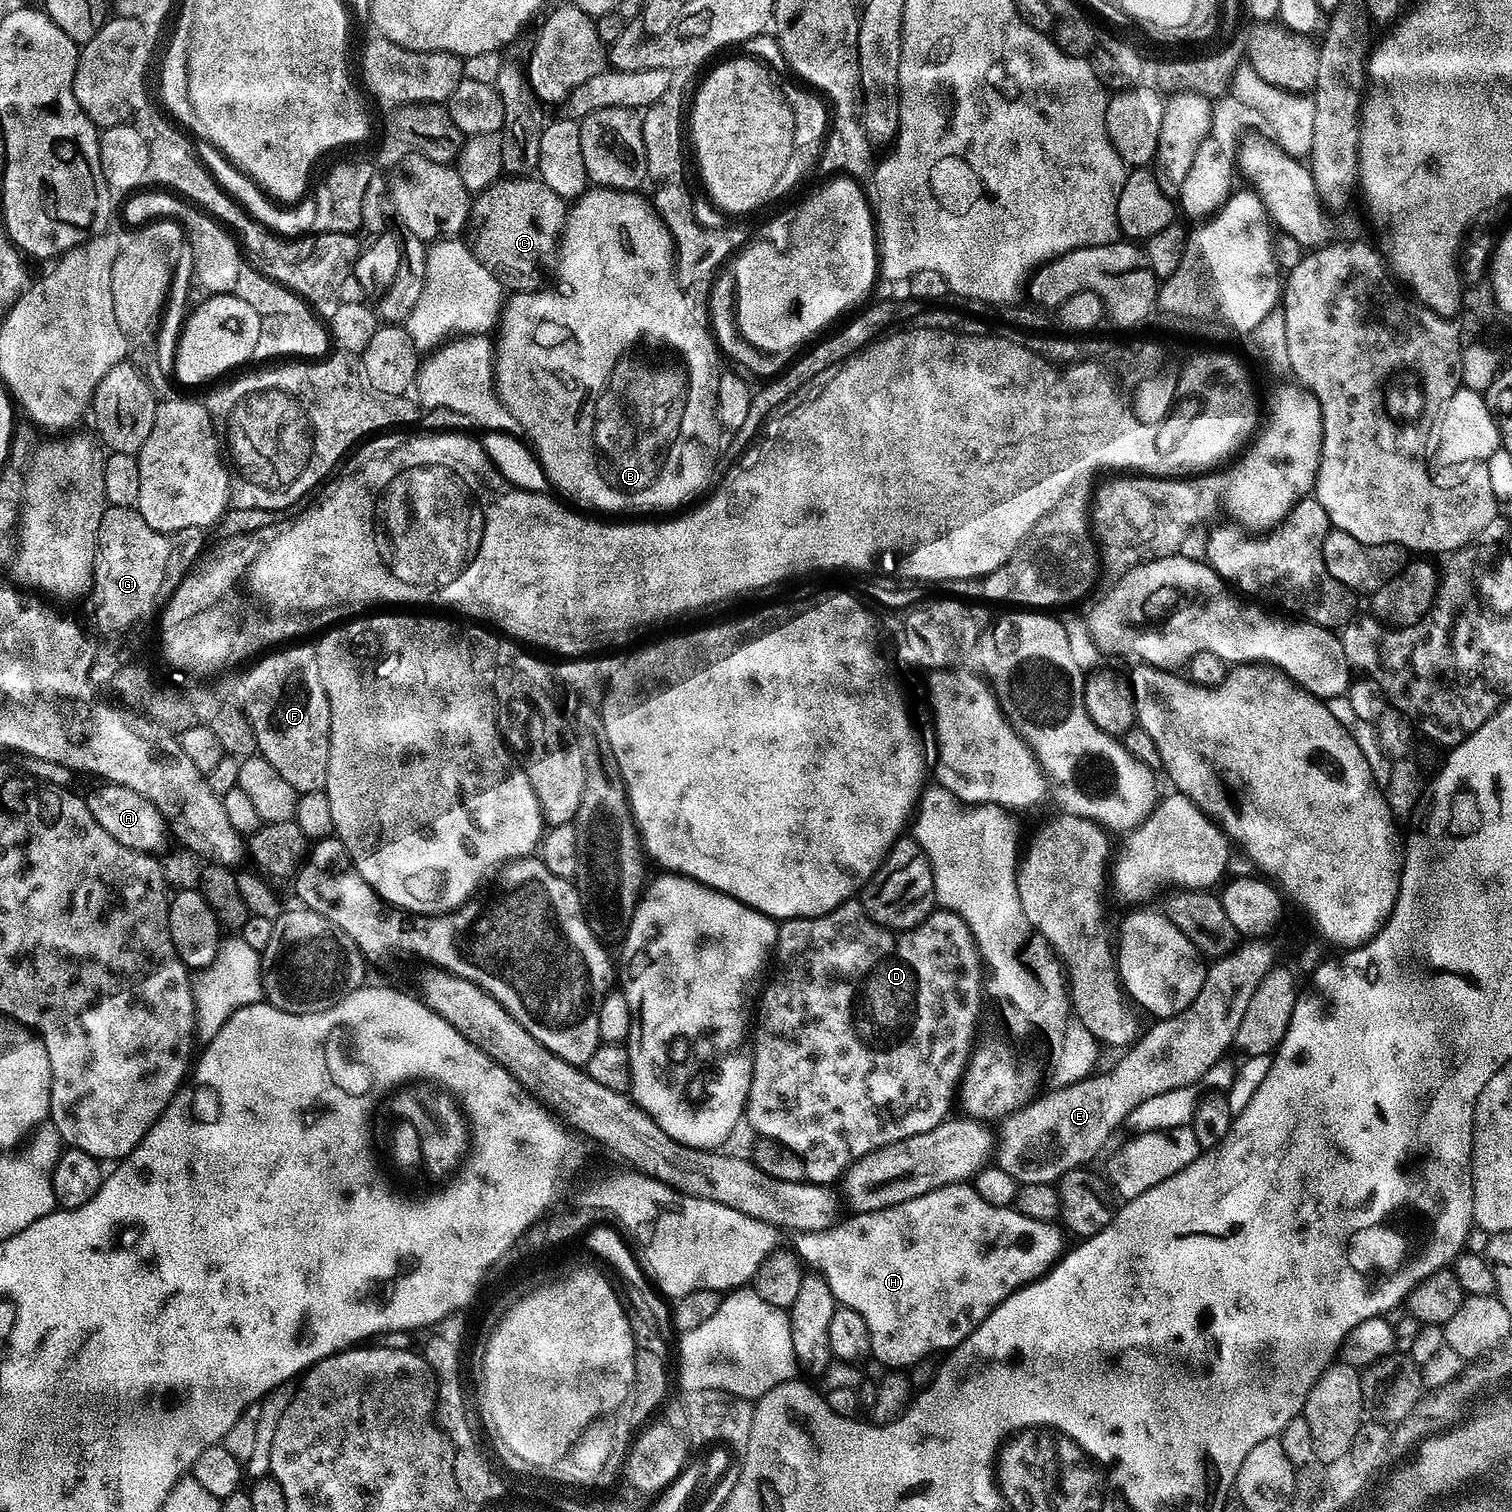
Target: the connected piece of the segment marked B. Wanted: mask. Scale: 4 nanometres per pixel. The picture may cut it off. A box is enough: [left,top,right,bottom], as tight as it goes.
[494,187,722,512]

